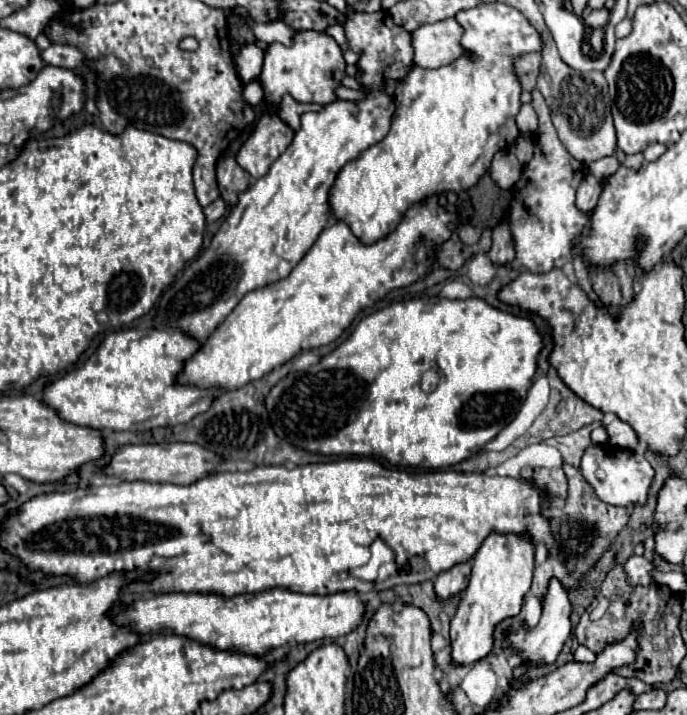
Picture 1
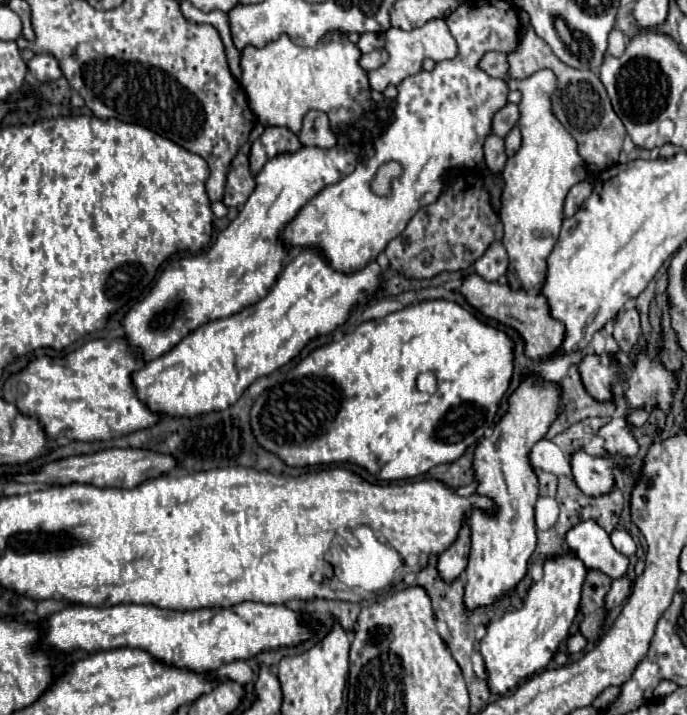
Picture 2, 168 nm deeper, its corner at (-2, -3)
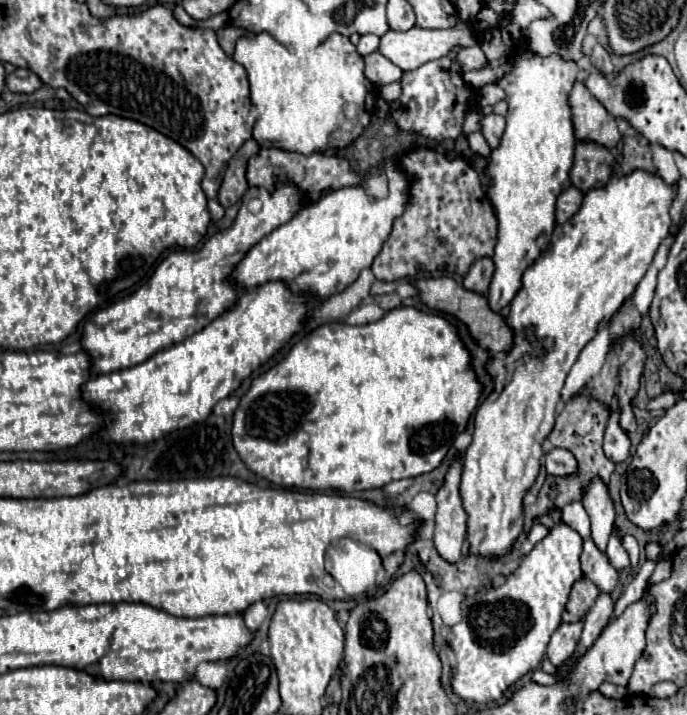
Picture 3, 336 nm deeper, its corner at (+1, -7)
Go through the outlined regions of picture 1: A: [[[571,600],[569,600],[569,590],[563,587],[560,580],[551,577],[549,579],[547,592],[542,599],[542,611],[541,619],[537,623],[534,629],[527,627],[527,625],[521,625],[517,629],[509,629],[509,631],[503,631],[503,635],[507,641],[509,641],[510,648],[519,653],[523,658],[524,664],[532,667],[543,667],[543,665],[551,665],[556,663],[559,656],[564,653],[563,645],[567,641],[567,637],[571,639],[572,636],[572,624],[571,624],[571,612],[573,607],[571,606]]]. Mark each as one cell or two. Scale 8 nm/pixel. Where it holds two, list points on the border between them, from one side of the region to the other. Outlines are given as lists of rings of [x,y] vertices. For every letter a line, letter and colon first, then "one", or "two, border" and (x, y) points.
A: one

